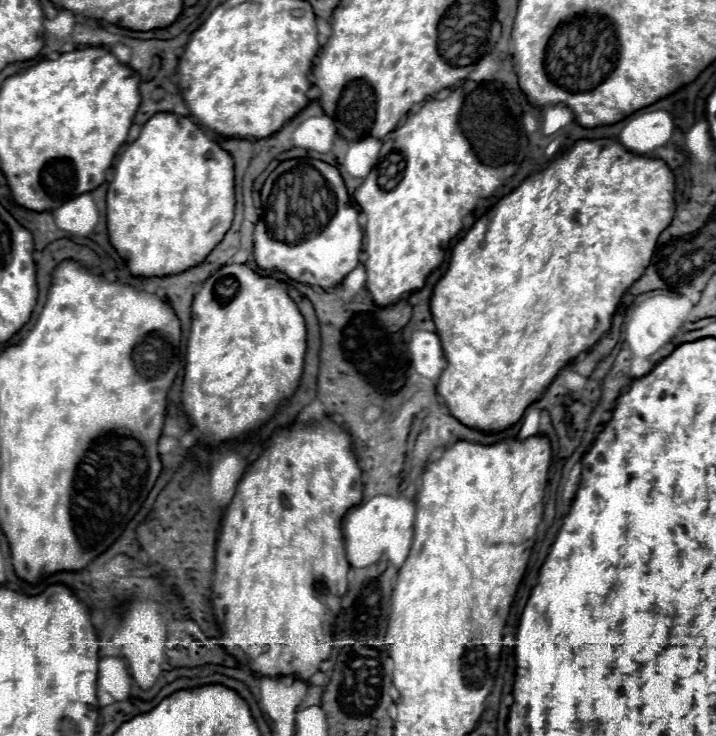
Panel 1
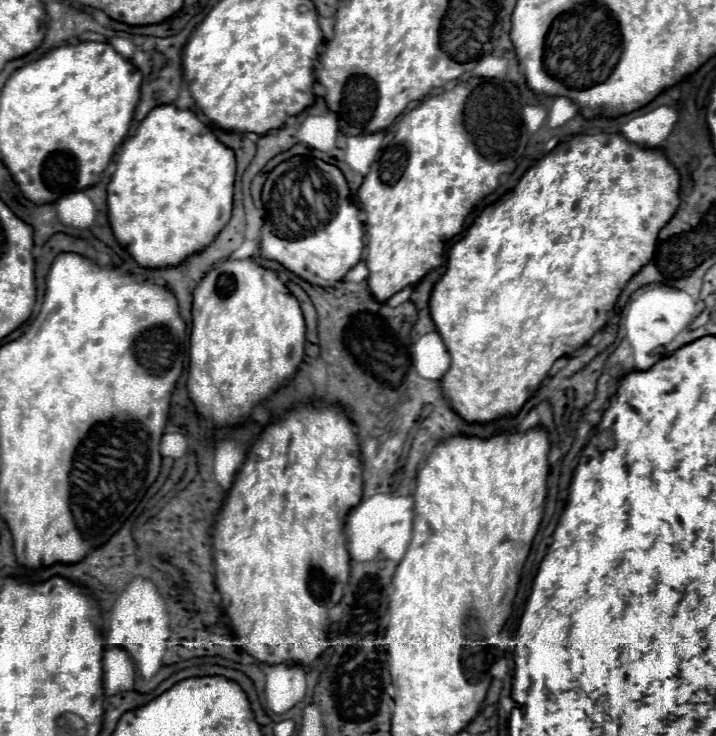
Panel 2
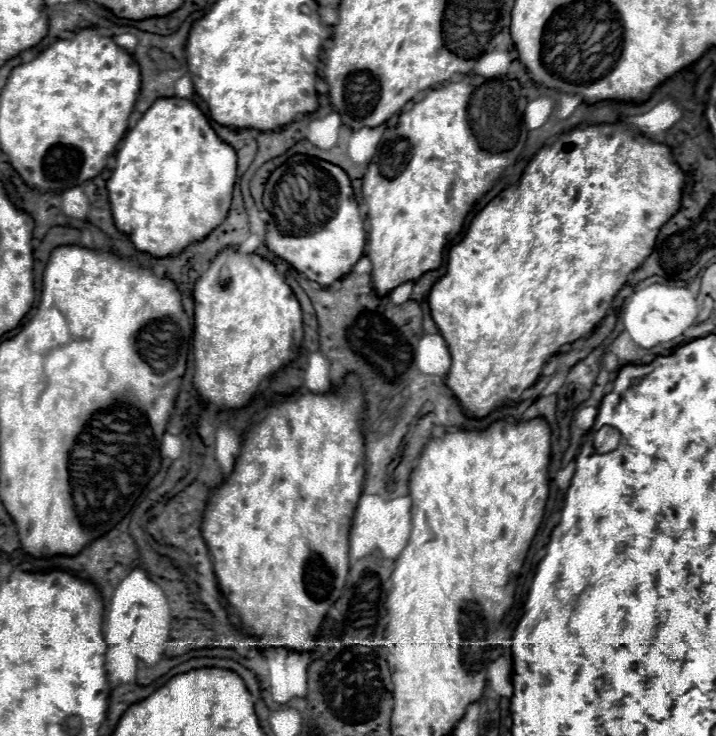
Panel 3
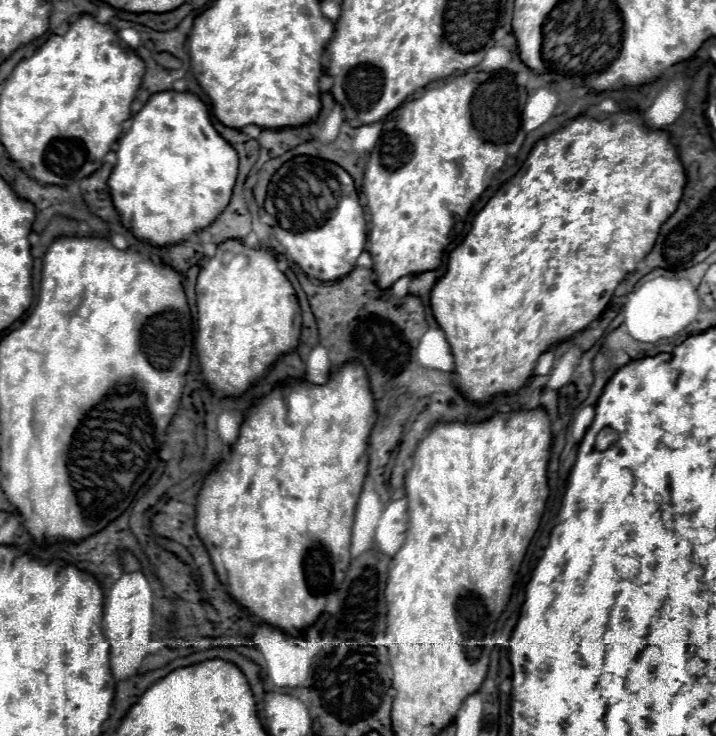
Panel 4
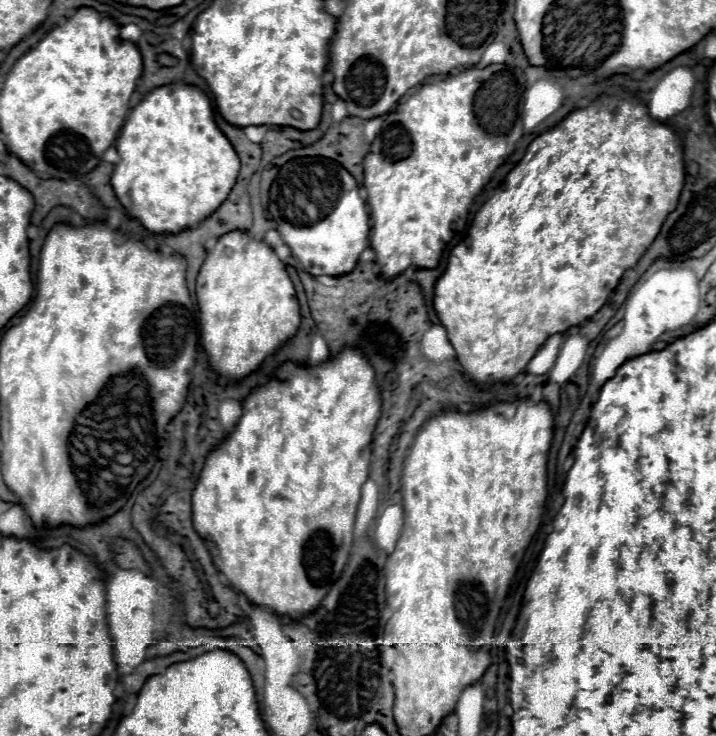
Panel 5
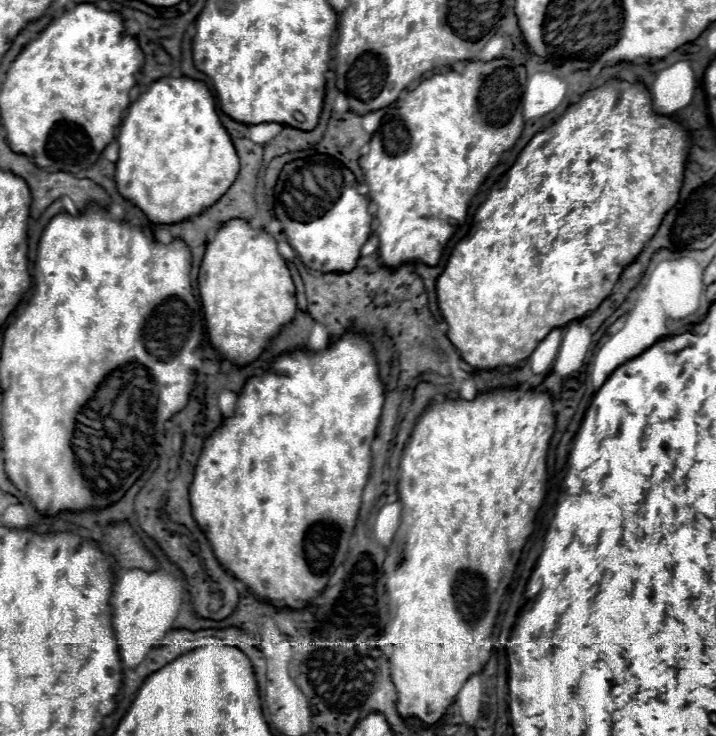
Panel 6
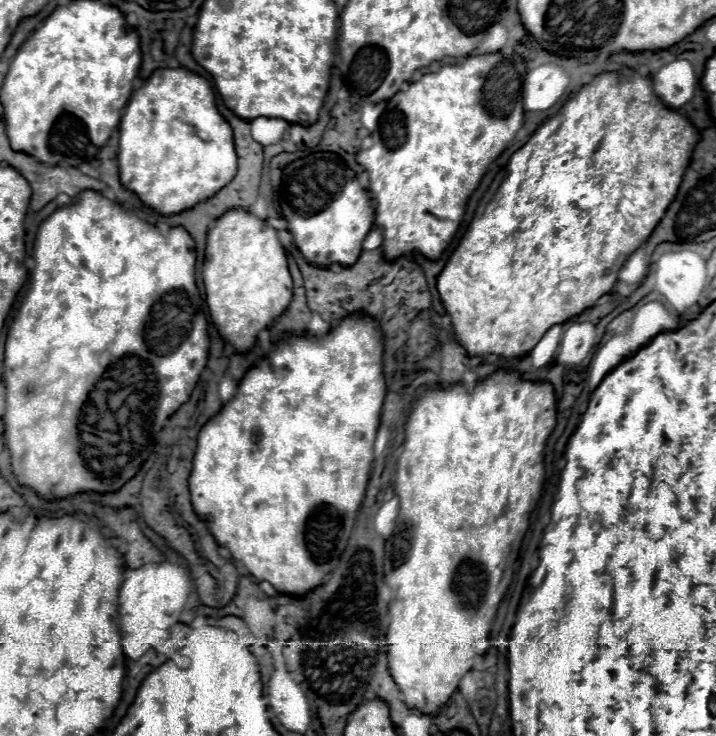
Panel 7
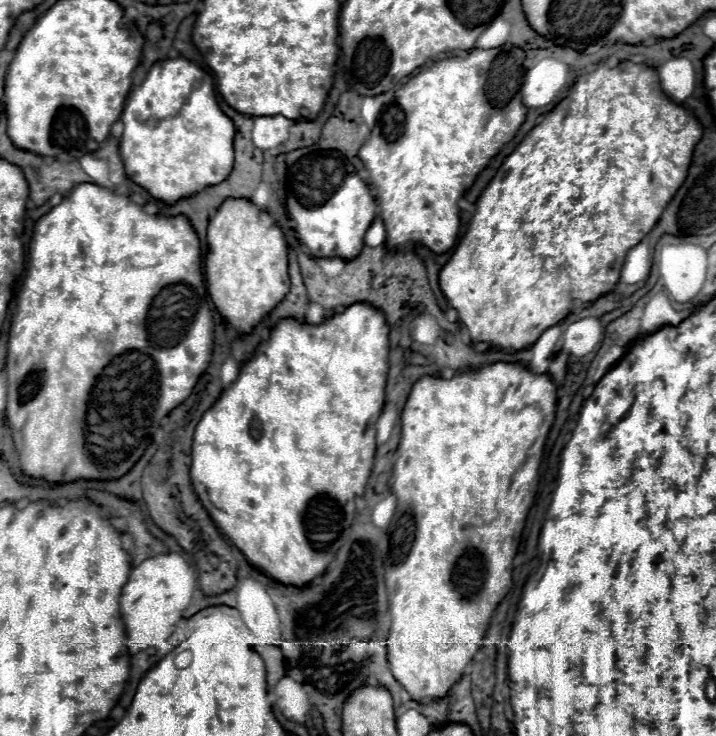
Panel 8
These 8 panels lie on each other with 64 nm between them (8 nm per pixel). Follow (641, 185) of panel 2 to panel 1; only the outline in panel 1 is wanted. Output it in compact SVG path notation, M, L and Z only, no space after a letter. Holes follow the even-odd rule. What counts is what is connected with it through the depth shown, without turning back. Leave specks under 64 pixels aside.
M578 140L570 150L562 152L550 166L538 176L526 178L512 194L504 196L486 216L476 220L476 224L468 230L468 234L452 248L452 258L446 274L434 288L430 310L436 324L436 334L440 336L440 344L444 348L444 356L448 366L440 374L436 382L436 392L442 396L450 414L468 428L478 428L484 432L502 432L516 424L524 410L542 398L544 390L552 384L560 368L576 360L582 352L588 352L602 334L610 332L612 318L618 310L618 304L626 290L644 276L644 268L652 262L656 240L660 232L664 232L674 216L674 176L670 168L662 160L650 160L638 154L632 154L616 140Z

